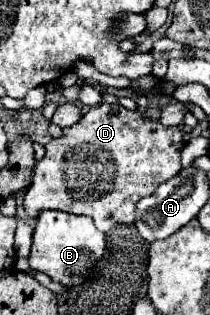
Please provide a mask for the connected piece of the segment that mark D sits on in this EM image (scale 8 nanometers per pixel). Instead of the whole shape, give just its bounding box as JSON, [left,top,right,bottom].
[23,103,183,233]

